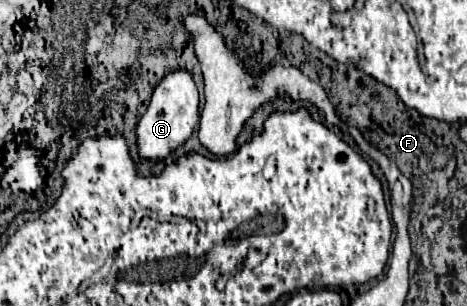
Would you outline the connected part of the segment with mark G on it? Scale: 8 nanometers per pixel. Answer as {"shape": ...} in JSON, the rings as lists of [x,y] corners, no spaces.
{"shape":[[[183,68],[165,74],[153,92],[147,112],[137,124],[137,144],[141,158],[163,160],[171,150],[181,146],[191,136],[197,122],[199,122],[199,94],[191,74]]]}

